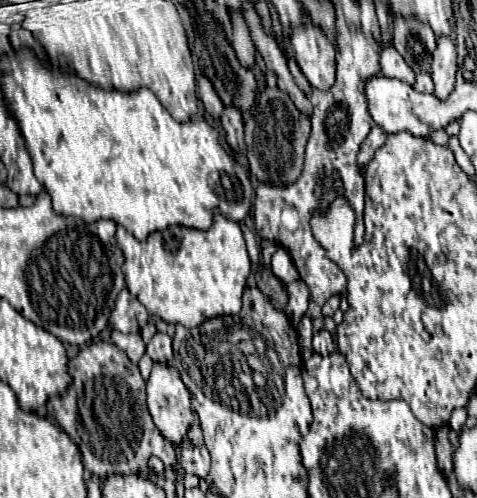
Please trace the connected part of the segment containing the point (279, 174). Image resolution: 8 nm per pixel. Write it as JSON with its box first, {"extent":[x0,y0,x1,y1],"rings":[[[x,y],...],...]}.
{"extent":[245,88,311,186],"rings":[[[265,88],[259,94],[253,116],[245,120],[245,144],[249,172],[265,184],[287,186],[293,184],[303,172],[303,152],[311,132],[309,118],[303,116],[291,98],[279,88]]]}

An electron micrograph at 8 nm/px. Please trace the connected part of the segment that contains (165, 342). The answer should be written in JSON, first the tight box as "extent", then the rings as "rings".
{"extent":[146,332,173,364],"rings":[[[157,332],[146,345],[146,354],[153,362],[159,362],[159,364],[171,362],[173,350],[171,350],[171,338],[169,338],[169,334]]]}

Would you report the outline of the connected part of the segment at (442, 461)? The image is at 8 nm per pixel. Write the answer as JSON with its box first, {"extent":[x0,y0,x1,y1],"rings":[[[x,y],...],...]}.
{"extent":[435,428,453,480],"rings":[[[439,428],[437,434],[435,434],[435,452],[437,452],[437,466],[443,474],[443,478],[447,480],[449,474],[451,474],[451,468],[453,468],[453,446],[447,438],[447,430],[445,428]]]}

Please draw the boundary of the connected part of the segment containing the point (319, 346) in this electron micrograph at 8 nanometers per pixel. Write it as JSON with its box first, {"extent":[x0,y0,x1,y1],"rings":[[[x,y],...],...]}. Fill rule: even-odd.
{"extent":[313,328,335,356],"rings":[[[325,328],[313,336],[313,350],[315,350],[317,354],[321,354],[321,356],[329,356],[329,354],[335,350],[333,336],[331,336]]]}

